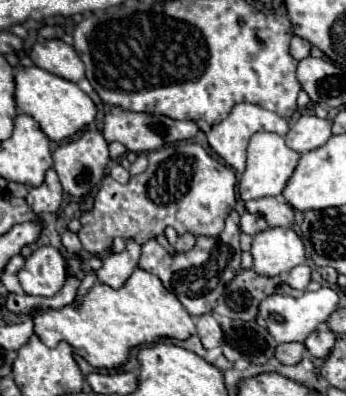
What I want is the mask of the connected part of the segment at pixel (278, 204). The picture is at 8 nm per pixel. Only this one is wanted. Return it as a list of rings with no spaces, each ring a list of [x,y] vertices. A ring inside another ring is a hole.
[[[266,196],[258,200],[250,200],[246,202],[246,210],[250,214],[264,216],[268,226],[294,226],[294,210],[278,198]]]

